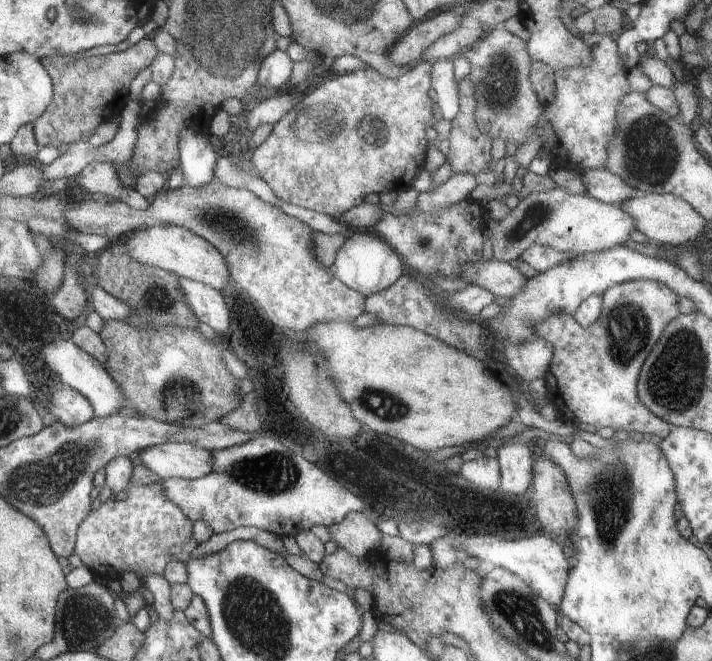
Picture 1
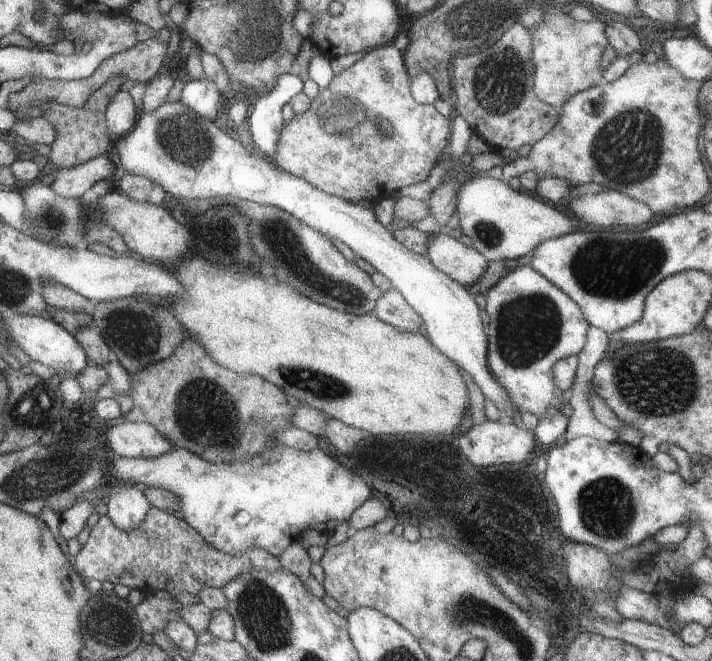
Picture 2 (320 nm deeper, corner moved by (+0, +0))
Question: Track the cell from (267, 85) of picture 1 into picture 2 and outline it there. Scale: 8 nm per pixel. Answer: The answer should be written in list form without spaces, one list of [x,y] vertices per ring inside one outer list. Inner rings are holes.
[[[295,72],[282,75],[268,94],[258,97],[252,114],[248,116],[248,128],[253,144],[263,157],[271,158],[277,151],[277,143],[286,122],[282,108],[294,95],[302,93],[304,81]]]

